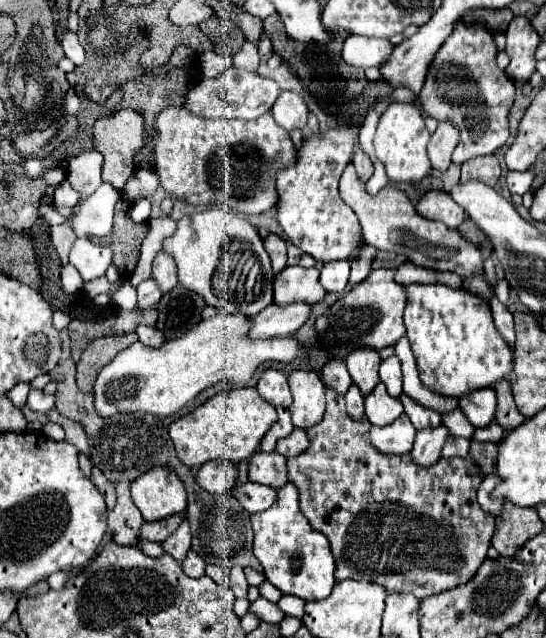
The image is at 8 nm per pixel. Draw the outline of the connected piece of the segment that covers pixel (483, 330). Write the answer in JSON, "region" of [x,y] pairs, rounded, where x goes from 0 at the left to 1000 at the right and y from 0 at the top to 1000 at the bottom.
{"region":[[[773,444],[747,447],[744,466],[747,466],[744,487],[740,487],[744,528],[751,531],[755,553],[762,560],[769,597],[784,610],[817,622],[842,625],[868,610],[879,610],[879,607],[886,610],[886,607],[901,607],[905,600],[916,600],[941,578],[938,544],[912,522],[894,472],[886,472],[883,466],[853,453],[821,453],[817,447],[773,447]]]}

